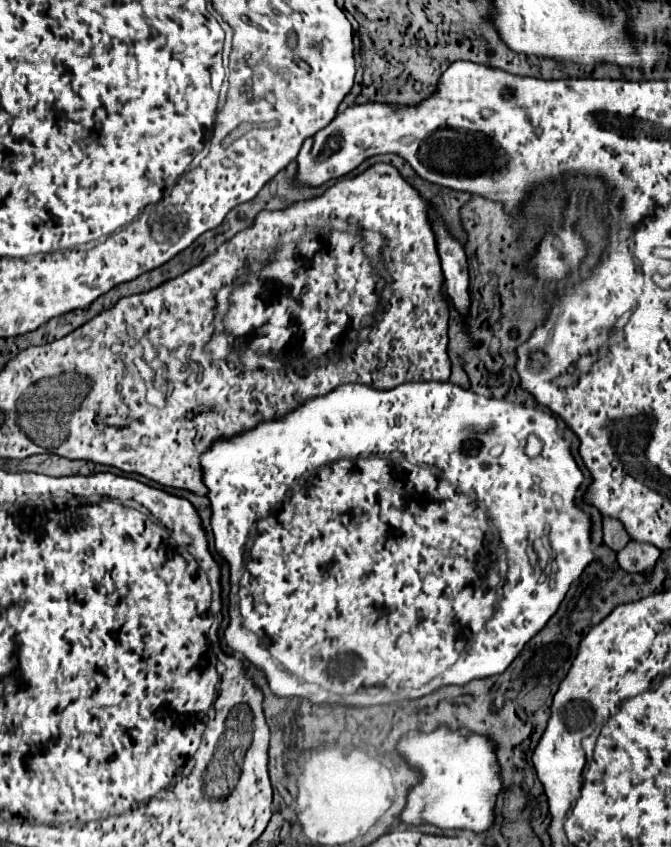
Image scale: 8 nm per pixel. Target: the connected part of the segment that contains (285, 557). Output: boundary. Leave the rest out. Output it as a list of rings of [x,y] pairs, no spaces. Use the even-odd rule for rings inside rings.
[[[412,381],[412,383],[402,383],[400,387],[394,387],[388,391],[378,391],[378,389],[372,389],[370,385],[360,385],[360,383],[340,385],[326,395],[304,401],[292,413],[286,413],[280,419],[262,421],[254,429],[238,433],[236,437],[230,437],[230,439],[220,437],[220,441],[212,443],[212,449],[208,449],[208,453],[200,455],[200,467],[204,467],[204,485],[208,489],[206,497],[210,499],[210,507],[212,507],[210,523],[214,533],[214,545],[218,555],[230,567],[231,587],[228,609],[230,623],[224,631],[224,641],[232,651],[244,655],[256,669],[266,673],[268,687],[276,697],[304,697],[316,705],[340,703],[342,707],[374,707],[374,705],[398,703],[404,699],[418,699],[444,685],[466,685],[474,679],[500,675],[518,657],[524,645],[540,629],[544,629],[548,619],[560,607],[572,581],[576,581],[580,573],[586,569],[586,565],[594,559],[594,553],[590,547],[592,515],[584,507],[580,507],[576,501],[578,497],[576,493],[580,485],[584,483],[584,475],[570,453],[570,441],[566,441],[566,437],[560,435],[556,419],[550,413],[540,411],[536,407],[522,407],[504,399],[482,397],[470,389],[452,385],[450,381],[446,383]],[[530,433],[538,433],[538,437],[544,443],[544,451],[538,459],[530,459],[524,453],[526,437]],[[492,525],[500,529],[500,543],[506,547],[506,555],[510,563],[506,585],[502,587],[499,600],[496,593],[492,593],[486,585],[488,573],[494,565],[492,551],[488,543],[480,541],[480,535],[490,535]],[[538,539],[544,539],[548,543],[540,545]],[[468,555],[474,559],[480,557],[480,565],[478,567],[474,565],[474,569],[470,571],[468,571]],[[542,555],[550,555],[550,569],[542,567],[542,561],[548,559]],[[243,567],[244,577],[241,577]],[[240,613],[244,617],[246,629],[256,629],[256,633],[260,633],[260,637],[268,641],[268,647],[254,633],[244,629]],[[282,665],[286,665],[292,673],[282,669]]]

